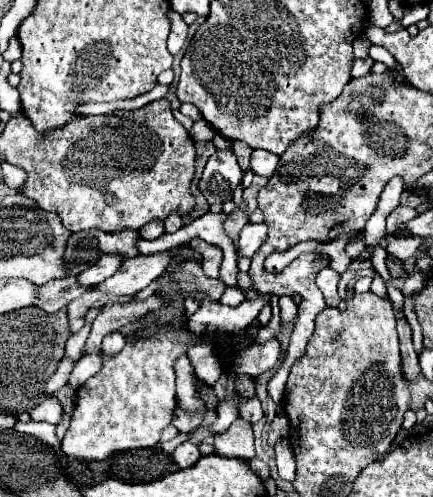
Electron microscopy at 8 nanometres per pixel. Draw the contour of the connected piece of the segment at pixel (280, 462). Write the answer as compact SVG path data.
M278 440L274 450L276 450L276 466L278 466L280 478L284 478L284 480L294 480L296 464L294 464L294 454L292 454L290 446L288 446L288 444L280 446L280 440Z

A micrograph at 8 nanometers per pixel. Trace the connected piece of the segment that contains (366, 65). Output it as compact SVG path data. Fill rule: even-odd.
M354 58L352 60L352 78L358 78L358 76L366 76L368 72L370 72L370 68L372 68L372 64L374 64L374 60L372 58L364 58L364 60L360 60L360 58Z

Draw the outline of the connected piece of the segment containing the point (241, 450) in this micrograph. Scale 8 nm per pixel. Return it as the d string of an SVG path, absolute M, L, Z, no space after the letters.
M236 420L226 432L216 436L214 448L216 448L216 454L220 454L220 456L240 458L240 460L254 458L252 426L244 420Z

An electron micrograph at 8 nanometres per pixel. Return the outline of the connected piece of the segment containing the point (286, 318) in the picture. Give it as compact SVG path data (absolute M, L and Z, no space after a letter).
M282 296L280 298L280 316L282 316L282 322L284 324L294 324L296 318L298 318L298 308L296 304L292 302L290 296Z

